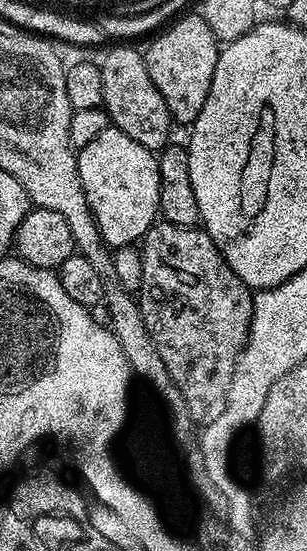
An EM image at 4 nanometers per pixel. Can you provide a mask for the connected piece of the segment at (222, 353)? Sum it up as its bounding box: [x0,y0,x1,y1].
[138,222,253,425]

